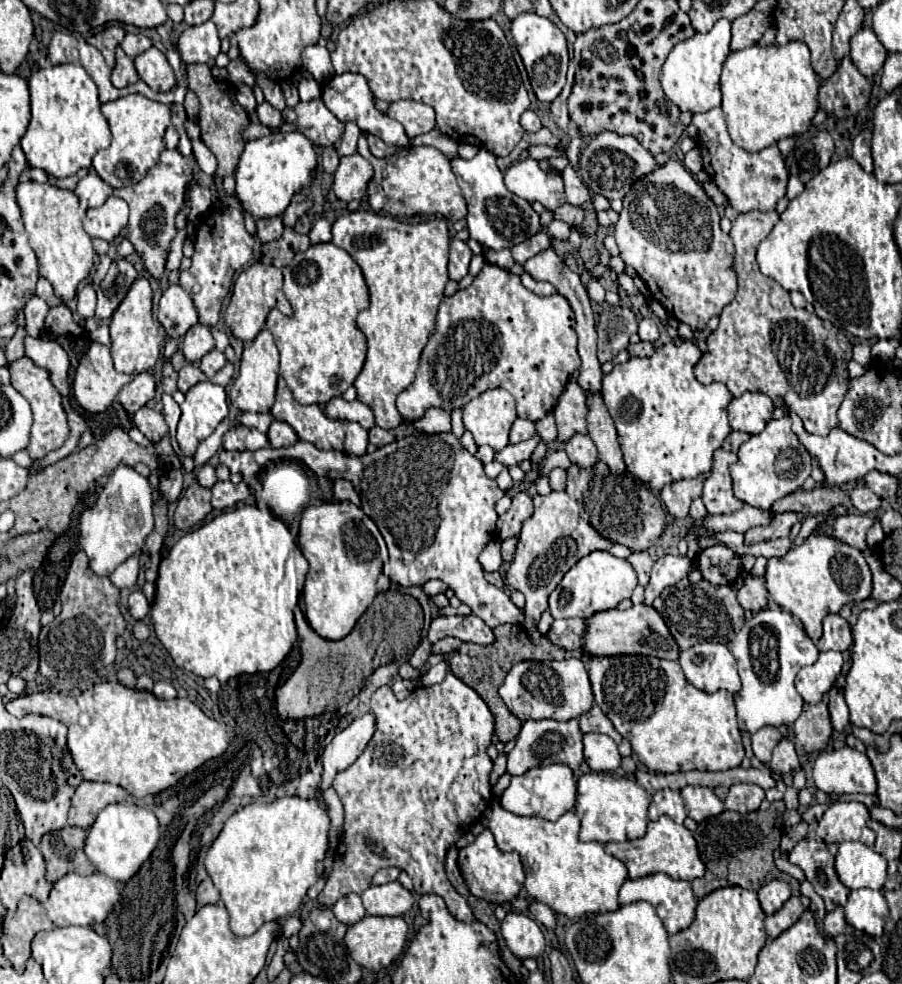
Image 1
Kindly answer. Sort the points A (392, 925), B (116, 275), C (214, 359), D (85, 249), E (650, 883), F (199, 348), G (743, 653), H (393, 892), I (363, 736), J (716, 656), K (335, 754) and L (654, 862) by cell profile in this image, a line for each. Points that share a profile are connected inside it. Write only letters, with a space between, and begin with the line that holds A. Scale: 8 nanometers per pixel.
A
B
C
D
E
F
G
H
I K
J
L

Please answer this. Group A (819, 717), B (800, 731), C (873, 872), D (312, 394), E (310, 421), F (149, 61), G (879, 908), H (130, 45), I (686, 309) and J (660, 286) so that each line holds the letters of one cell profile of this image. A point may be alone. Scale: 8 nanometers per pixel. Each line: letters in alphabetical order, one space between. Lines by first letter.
A B
C
D
E
F
G
H
I J

